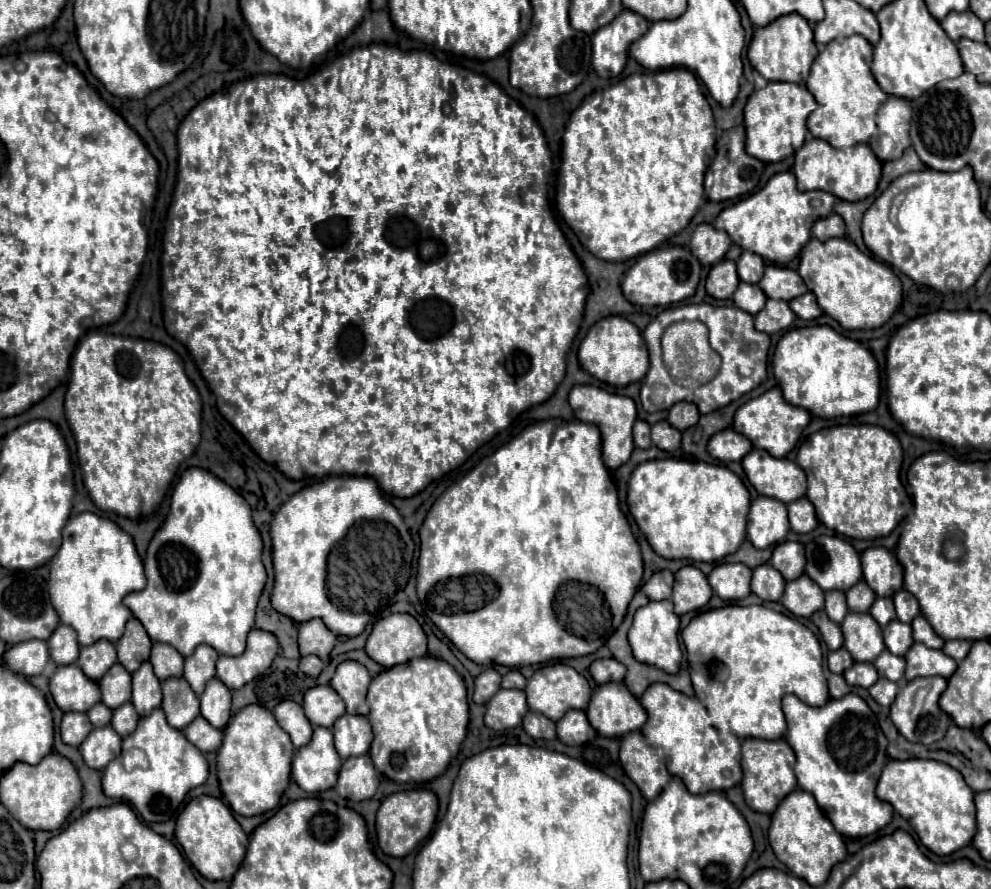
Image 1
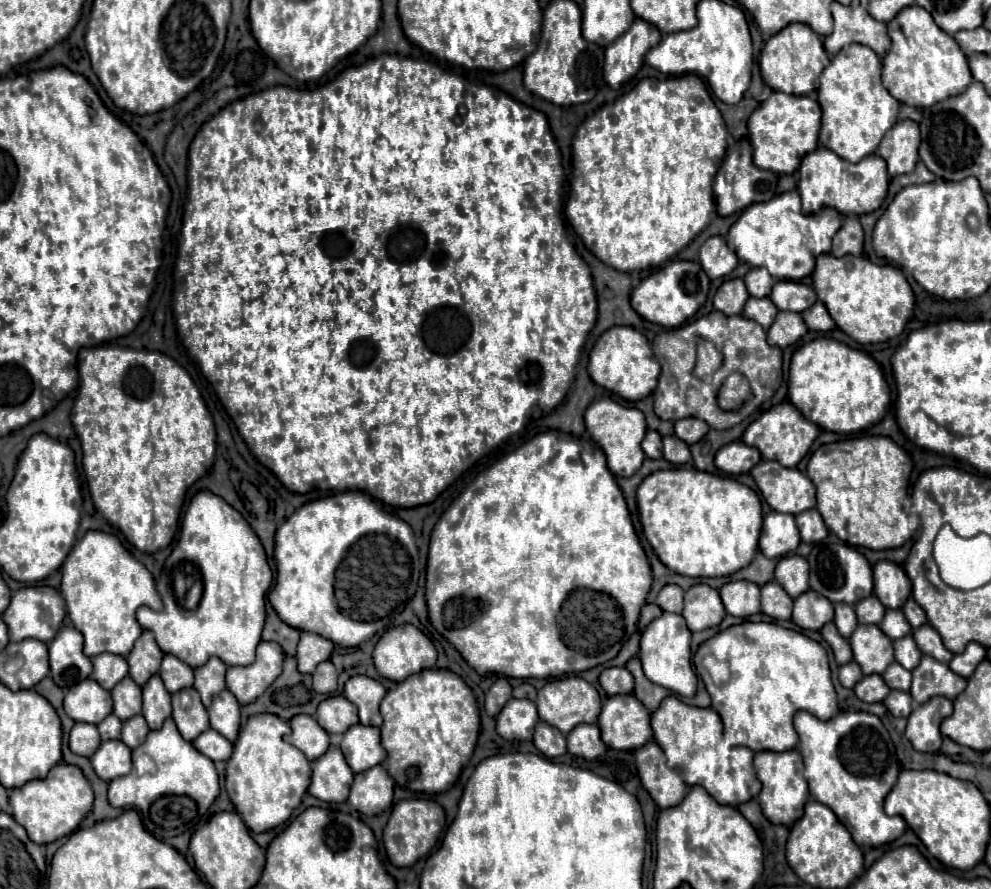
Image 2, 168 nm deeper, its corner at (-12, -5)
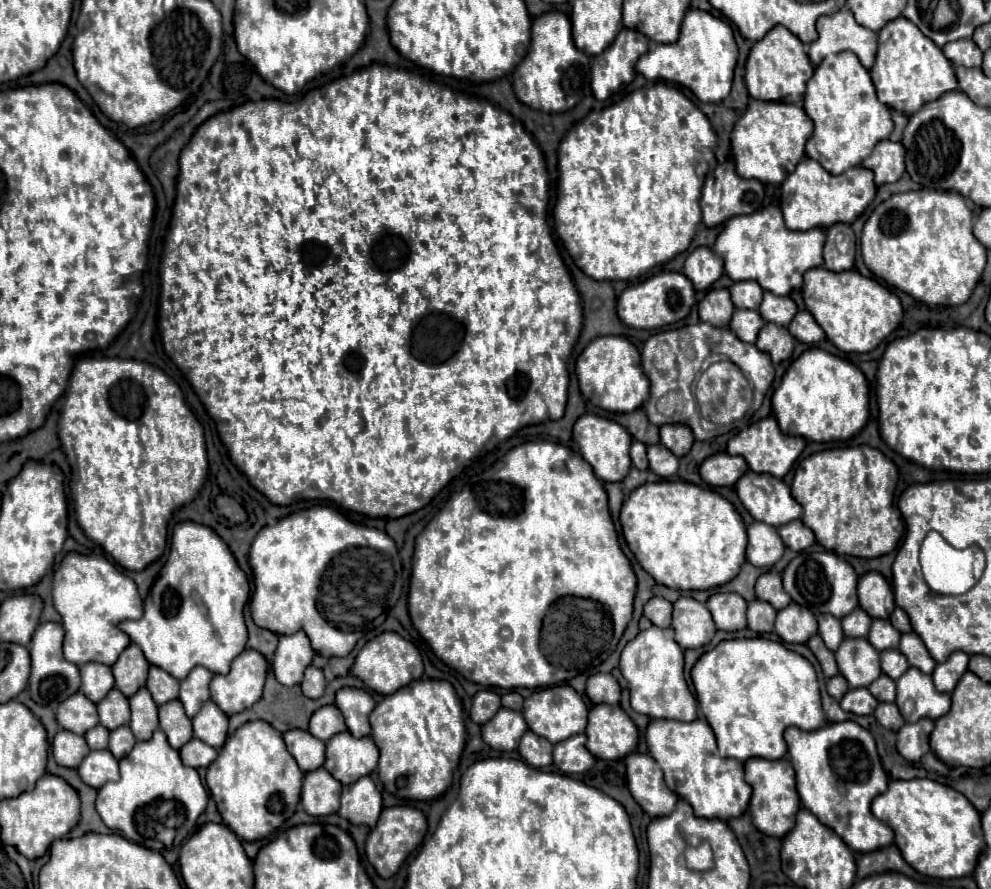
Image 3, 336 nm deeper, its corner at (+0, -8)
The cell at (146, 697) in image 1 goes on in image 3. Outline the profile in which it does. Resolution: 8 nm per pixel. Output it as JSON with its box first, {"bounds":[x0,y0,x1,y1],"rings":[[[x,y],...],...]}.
{"bounds":[130,687,158,741],"rings":[[[142,687],[136,695],[130,697],[130,729],[138,741],[146,741],[152,737],[154,729],[158,729],[158,705],[154,703],[150,691]]]}

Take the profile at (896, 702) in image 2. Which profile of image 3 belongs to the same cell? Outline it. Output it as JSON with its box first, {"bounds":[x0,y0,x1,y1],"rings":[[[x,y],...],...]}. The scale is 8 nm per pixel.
{"bounds":[874,703,904,731],"rings":[[[880,703],[874,711],[878,723],[886,729],[892,729],[892,731],[898,731],[902,725],[904,725],[904,719],[898,711],[898,705],[896,703]]]}

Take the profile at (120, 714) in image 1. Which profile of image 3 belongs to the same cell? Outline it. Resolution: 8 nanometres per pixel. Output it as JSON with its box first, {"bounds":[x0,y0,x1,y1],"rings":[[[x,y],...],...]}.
{"bounds":[110,725,136,759],"rings":[[[122,725],[114,731],[110,731],[110,751],[116,759],[122,759],[124,755],[128,755],[128,751],[134,747],[136,739],[132,735],[132,729],[128,725]]]}

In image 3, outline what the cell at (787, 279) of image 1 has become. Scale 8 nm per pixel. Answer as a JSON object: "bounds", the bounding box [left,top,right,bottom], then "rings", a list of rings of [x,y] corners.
{"bounds":[758,291,798,327],"rings":[[[764,291],[764,299],[762,299],[758,311],[766,321],[772,321],[780,327],[786,327],[790,323],[790,319],[796,315],[798,307],[786,295],[780,297],[780,295],[772,295],[770,291]]]}

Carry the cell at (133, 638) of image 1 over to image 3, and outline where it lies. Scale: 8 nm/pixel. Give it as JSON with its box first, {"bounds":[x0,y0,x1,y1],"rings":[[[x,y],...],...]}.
{"bounds":[112,643,150,697],"rings":[[[130,643],[122,651],[122,655],[118,657],[118,661],[112,665],[114,679],[116,679],[116,687],[126,697],[132,697],[146,683],[148,667],[150,667],[150,663],[144,657],[142,649],[136,643]]]}

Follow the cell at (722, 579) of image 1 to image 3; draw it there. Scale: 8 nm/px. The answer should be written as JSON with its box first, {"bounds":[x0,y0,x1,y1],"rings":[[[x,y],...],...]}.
{"bounds":[706,593,746,631],"rings":[[[714,593],[706,601],[714,623],[724,631],[738,631],[746,627],[746,599],[738,593]]]}

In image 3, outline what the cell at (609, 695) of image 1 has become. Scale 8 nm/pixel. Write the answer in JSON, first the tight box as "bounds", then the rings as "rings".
{"bounds":[586,705,638,759],"rings":[[[594,705],[588,723],[586,747],[598,759],[622,759],[638,743],[638,727],[620,705]]]}

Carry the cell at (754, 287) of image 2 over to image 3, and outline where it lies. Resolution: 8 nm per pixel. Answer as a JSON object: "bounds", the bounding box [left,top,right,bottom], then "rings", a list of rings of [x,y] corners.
{"bounds":[730,281,762,309],"rings":[[[736,281],[730,287],[732,303],[740,309],[758,309],[762,299],[762,287],[756,281]]]}

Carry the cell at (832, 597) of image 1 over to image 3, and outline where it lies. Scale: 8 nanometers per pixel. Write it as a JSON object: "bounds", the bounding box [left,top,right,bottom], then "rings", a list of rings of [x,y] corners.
{"bounds":[818,615,844,651],"rings":[[[820,615],[818,617],[818,633],[822,635],[826,647],[830,651],[836,651],[836,647],[842,643],[844,639],[844,631],[840,627],[840,619],[836,619],[834,615]]]}

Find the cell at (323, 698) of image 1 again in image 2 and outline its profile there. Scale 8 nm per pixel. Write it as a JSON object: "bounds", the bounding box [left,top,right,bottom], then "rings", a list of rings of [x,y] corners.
{"bounds":[316,696,358,734],"rings":[[[332,696],[320,702],[316,720],[328,734],[344,734],[350,726],[358,724],[358,712],[344,696]]]}

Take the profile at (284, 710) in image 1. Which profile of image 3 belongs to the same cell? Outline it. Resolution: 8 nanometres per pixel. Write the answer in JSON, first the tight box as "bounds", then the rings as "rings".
{"bounds":[282,729,324,773],"rings":[[[300,729],[286,731],[282,737],[288,747],[288,753],[298,761],[298,767],[304,773],[314,771],[316,767],[324,765],[324,741],[316,739],[308,731],[300,731]]]}

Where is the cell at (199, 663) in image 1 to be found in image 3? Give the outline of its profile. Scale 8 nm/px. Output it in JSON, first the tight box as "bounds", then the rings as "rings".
{"bounds":[180,667,212,717],"rings":[[[194,667],[188,673],[188,677],[180,681],[180,701],[188,717],[194,717],[200,711],[200,707],[210,699],[210,681],[212,673],[206,667]]]}

